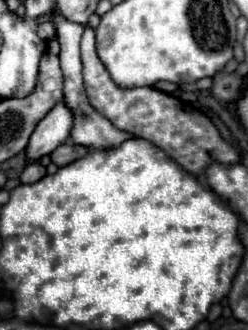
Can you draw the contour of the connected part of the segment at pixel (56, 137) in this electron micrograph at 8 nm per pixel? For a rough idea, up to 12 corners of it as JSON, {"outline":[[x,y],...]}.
{"outline":[[61,100],[35,128],[29,162],[71,136],[73,114]]}

